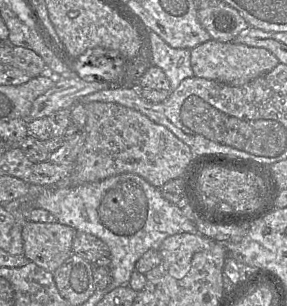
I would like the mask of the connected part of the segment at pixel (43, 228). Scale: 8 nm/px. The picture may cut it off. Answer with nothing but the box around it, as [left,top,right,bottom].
[22,220,76,272]

